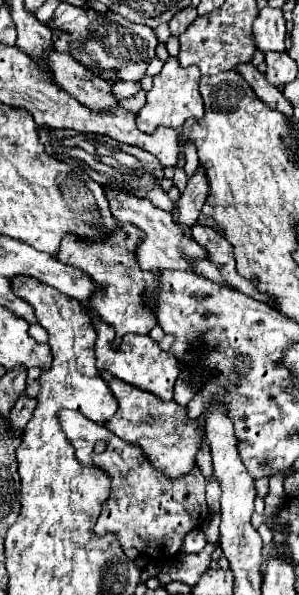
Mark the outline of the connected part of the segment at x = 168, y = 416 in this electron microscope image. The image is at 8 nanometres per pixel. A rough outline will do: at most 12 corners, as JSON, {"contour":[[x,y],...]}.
{"contour":[[102,373],[120,403],[108,429],[178,479],[196,467],[198,419]]}

